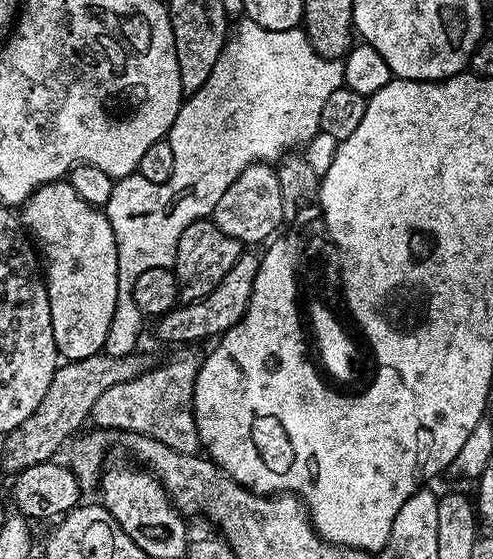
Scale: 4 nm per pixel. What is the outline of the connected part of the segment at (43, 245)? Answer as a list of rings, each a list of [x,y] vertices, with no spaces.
[[[56,181],[41,185],[25,200],[21,205],[21,222],[37,244],[45,268],[53,341],[60,356],[68,361],[102,352],[107,346],[109,325],[117,305],[117,241],[113,237],[113,225],[109,225],[106,210],[89,205],[89,201],[83,200],[73,190],[73,185]]]

